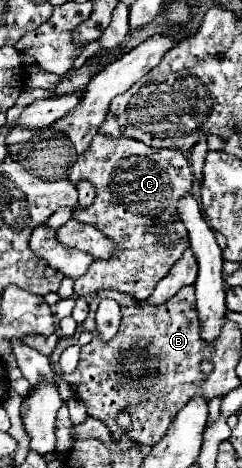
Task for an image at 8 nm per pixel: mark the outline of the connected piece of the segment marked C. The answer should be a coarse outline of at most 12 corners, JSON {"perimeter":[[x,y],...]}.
{"perimeter":[[97,134],[73,212],[113,240],[75,294],[147,300],[189,248],[183,152]]}

